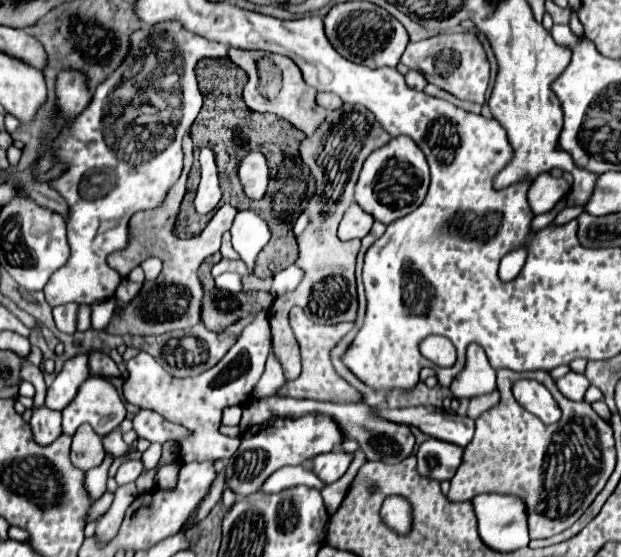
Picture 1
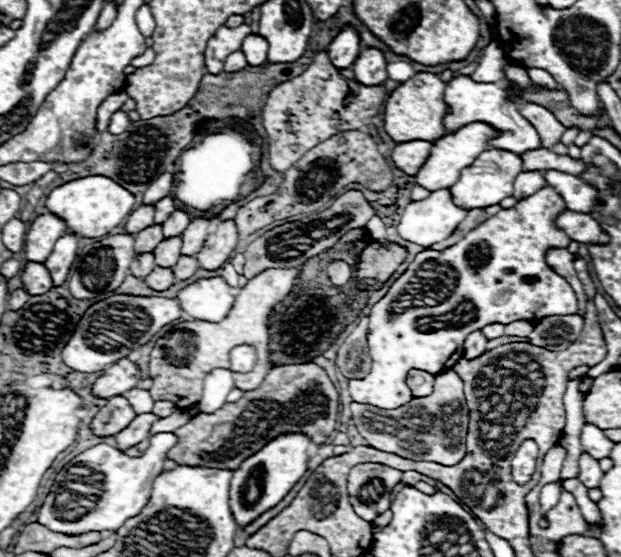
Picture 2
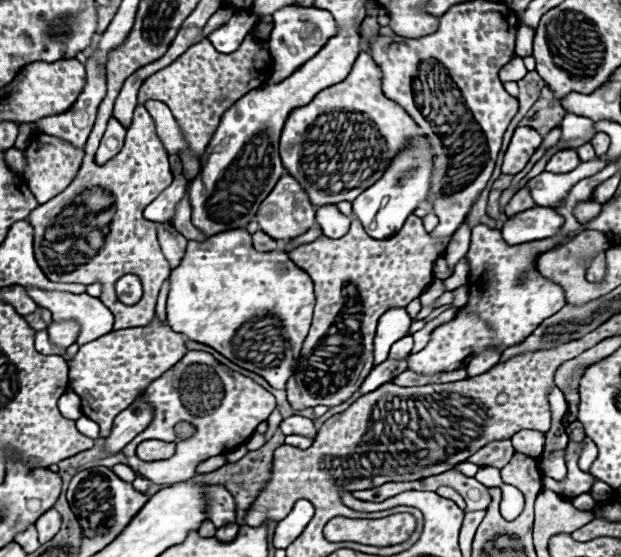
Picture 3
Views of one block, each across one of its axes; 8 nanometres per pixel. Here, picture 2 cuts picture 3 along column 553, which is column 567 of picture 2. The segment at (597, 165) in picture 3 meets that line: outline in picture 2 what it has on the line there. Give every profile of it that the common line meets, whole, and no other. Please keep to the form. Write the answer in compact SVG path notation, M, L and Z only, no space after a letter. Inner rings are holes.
M546 170L542 172L548 186L556 188L556 192L562 196L568 210L574 212L590 212L596 204L596 190L580 180L574 174L558 172L558 170Z

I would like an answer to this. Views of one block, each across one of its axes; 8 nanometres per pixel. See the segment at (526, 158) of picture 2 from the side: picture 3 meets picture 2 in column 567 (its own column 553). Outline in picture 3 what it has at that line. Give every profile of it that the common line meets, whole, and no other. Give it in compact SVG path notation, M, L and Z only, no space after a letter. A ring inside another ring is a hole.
M560 150L560 152L556 152L548 160L546 170L548 172L554 172L554 174L562 174L562 172L574 170L578 164L580 164L580 158L578 158L578 154L574 150Z

